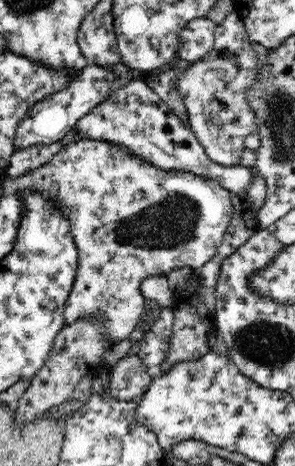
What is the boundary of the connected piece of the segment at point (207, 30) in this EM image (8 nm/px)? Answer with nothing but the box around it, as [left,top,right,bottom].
[176,18,215,64]

